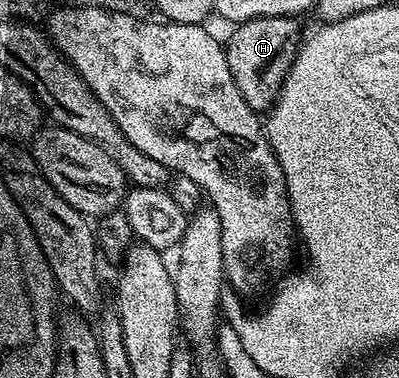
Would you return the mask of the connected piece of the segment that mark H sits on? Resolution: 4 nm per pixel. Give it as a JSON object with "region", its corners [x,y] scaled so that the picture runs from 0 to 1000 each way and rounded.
{"region":[[[667,42],[617,53],[612,63],[586,66],[581,90],[564,106],[564,135],[584,217],[604,238],[604,259],[632,291],[667,299],[699,254],[709,209],[739,161],[754,114],[752,56],[734,42]]]}

